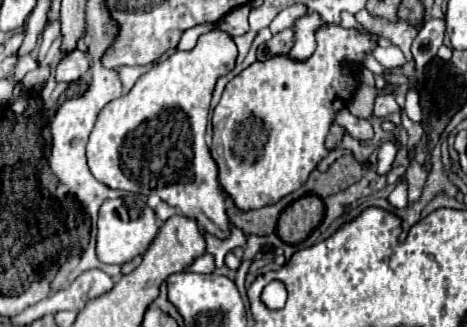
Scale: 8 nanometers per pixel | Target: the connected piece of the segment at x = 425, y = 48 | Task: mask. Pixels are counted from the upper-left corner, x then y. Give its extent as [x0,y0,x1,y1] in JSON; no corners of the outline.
[413,18,445,68]

